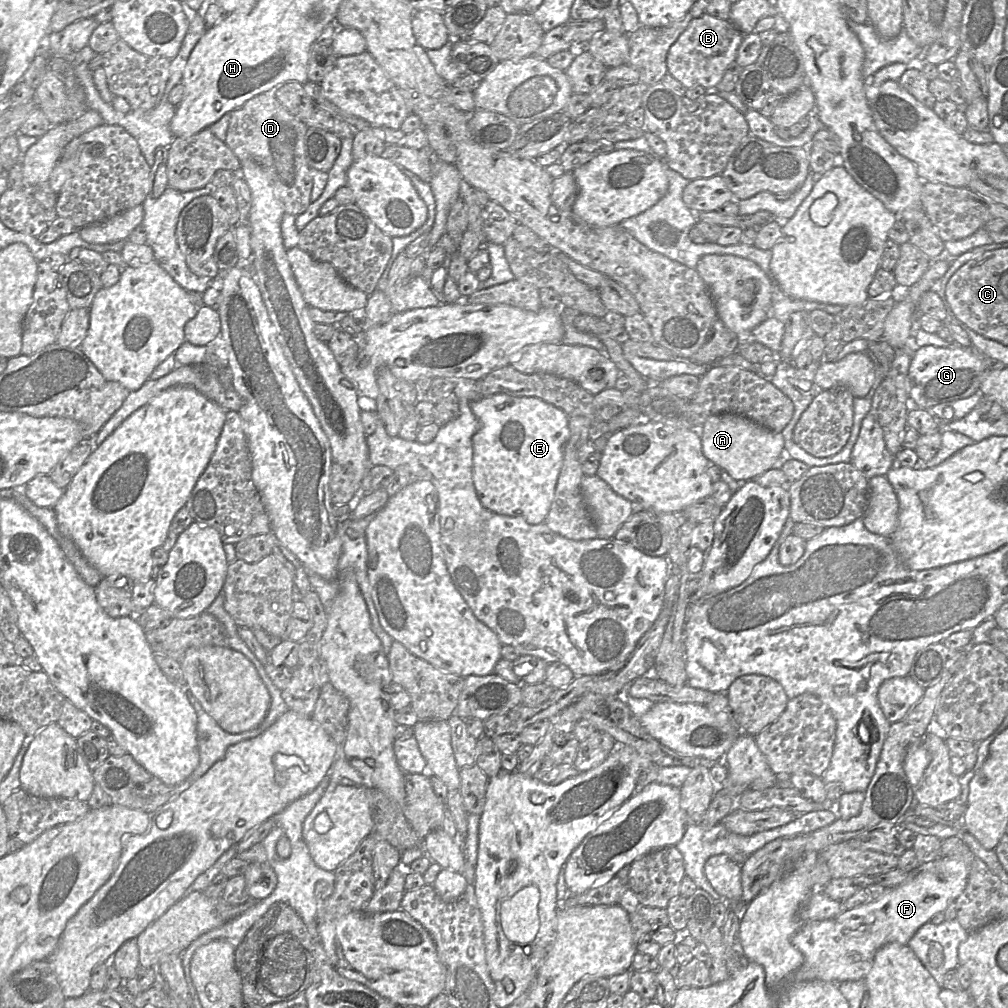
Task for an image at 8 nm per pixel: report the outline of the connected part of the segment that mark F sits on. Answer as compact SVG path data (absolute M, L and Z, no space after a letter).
M939 857L922 864L908 882L894 888L877 901L843 910L837 917L806 922L791 943L804 956L803 965L793 974L793 982L822 980L839 984L864 981L871 971L876 952L889 943L908 945L915 933L931 918L963 893L968 882L968 868L960 860Z

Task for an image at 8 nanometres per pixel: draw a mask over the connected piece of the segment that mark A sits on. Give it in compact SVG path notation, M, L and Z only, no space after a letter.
M730 413L711 415L698 431L700 431L702 453L710 464L719 466L738 482L755 479L771 468L781 468L783 461L789 459L784 455L784 439L781 433L769 430L745 416Z

